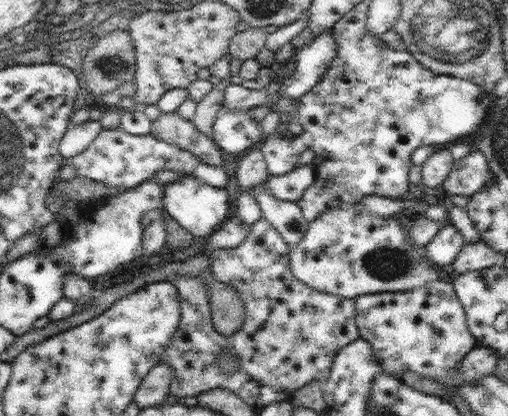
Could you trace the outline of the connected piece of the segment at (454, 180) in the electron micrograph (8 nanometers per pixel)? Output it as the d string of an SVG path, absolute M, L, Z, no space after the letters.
M482 151L470 152L462 160L454 161L450 174L442 184L447 197L453 194L464 194L471 197L492 180L492 171L486 163Z

